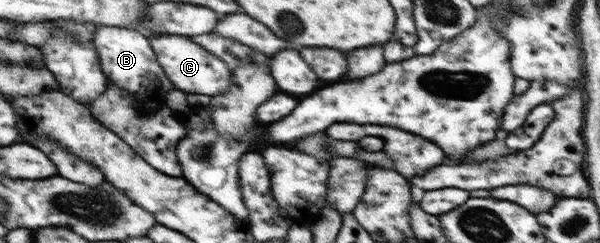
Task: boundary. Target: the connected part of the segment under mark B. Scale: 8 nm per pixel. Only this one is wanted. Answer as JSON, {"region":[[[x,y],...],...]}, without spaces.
{"region":[[[98,25],[92,43],[96,47],[107,84],[114,83],[114,86],[124,89],[126,95],[132,99],[136,111],[140,111],[142,115],[144,113],[149,115],[152,111],[166,106],[166,95],[170,89],[174,89],[174,86],[164,74],[164,70],[160,68],[156,53],[150,48],[149,36],[142,36],[140,31],[128,27]]]}

